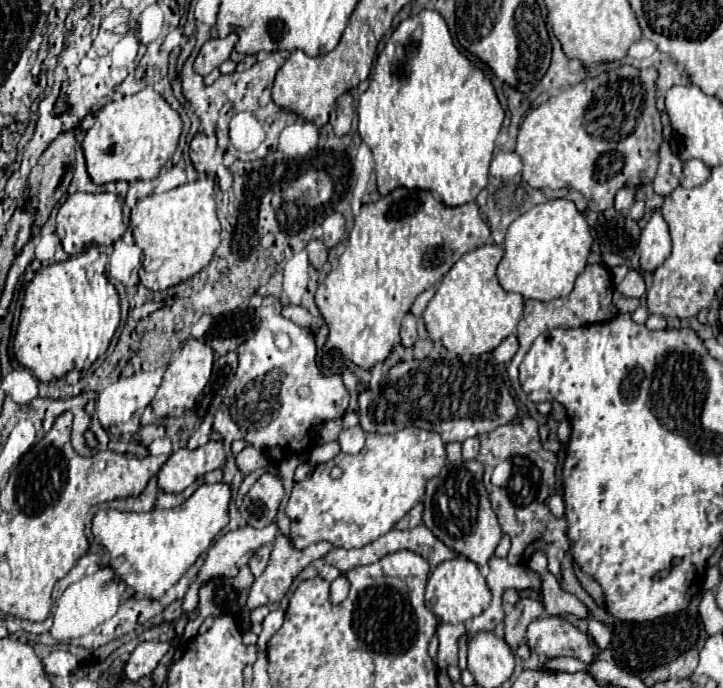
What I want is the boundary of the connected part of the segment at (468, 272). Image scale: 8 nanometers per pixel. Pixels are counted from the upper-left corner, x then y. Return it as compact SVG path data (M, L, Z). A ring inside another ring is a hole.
M483 245L465 253L441 279L433 299L423 311L427 335L455 355L483 355L493 351L509 333L515 331L523 315L523 297L507 293L497 281L495 269L503 257L501 245Z

